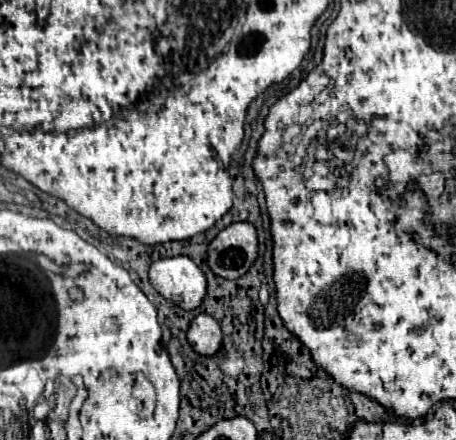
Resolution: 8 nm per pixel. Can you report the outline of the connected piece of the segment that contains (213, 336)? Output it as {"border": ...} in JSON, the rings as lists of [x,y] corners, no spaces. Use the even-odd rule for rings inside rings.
{"border":[[[199,314],[189,326],[187,340],[197,354],[213,356],[223,346],[223,332],[215,318],[211,318],[209,314]]]}

